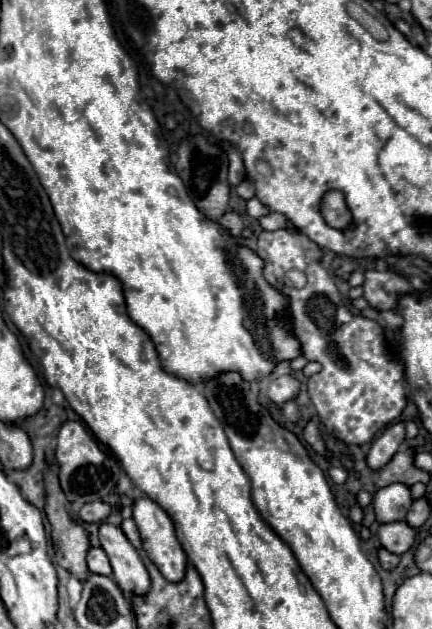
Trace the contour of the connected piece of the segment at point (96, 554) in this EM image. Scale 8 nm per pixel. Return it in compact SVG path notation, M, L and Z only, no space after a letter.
M91 546L87 552L87 568L95 574L105 574L111 576L111 566L107 560L107 554L99 546Z

